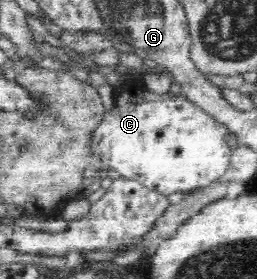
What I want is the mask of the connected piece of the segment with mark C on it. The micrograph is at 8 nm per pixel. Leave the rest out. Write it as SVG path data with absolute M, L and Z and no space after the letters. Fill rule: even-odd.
M143 78L122 82L120 92L115 92L114 104L104 112L104 118L89 138L88 149L92 160L100 160L108 170L118 171L126 180L137 180L150 190L163 195L174 192L190 193L203 189L216 182L228 171L233 151L228 144L231 133L214 117L205 112L200 106L191 102L183 93L180 96L157 94L149 91L143 83Z

